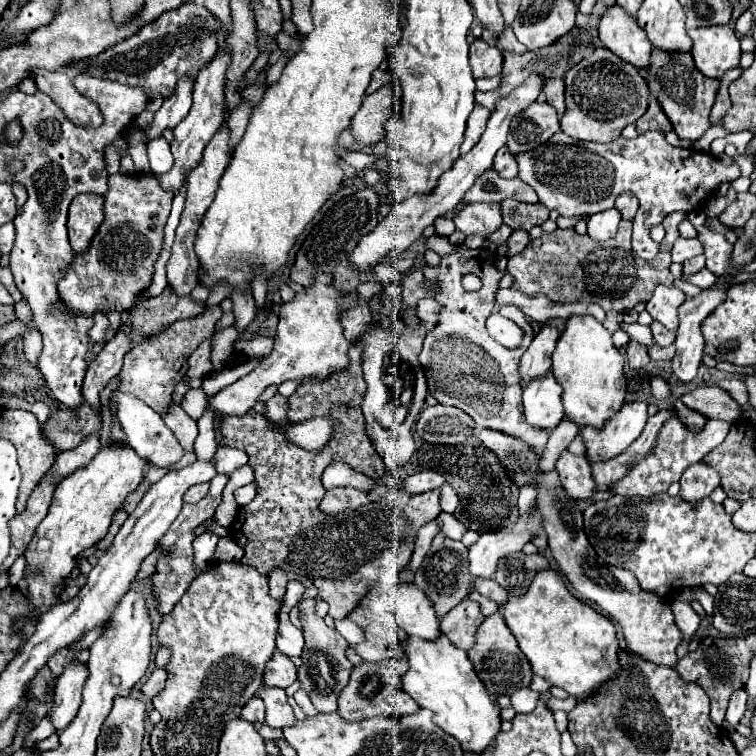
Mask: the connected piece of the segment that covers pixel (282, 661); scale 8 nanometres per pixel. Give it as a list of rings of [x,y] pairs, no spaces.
[[[275,653],[269,663],[265,665],[265,673],[263,673],[263,683],[269,687],[289,687],[297,681],[297,667],[293,665],[293,661],[283,655],[283,653]]]

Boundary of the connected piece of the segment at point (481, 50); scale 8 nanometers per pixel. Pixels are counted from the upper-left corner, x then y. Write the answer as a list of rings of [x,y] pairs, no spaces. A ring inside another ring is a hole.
[[[475,39],[469,49],[469,59],[471,59],[471,69],[473,77],[493,77],[501,73],[503,67],[503,55],[497,51],[497,47],[487,45],[481,39]]]

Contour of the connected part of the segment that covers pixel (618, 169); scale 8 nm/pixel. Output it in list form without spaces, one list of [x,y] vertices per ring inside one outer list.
[[[557,131],[547,143],[539,145],[537,149],[517,155],[515,157],[519,163],[519,177],[531,185],[539,197],[539,201],[551,211],[557,209],[563,217],[579,217],[579,215],[595,215],[599,211],[611,209],[617,195],[621,193],[635,193],[635,197],[639,199],[639,211],[633,219],[633,239],[631,239],[631,247],[633,251],[641,257],[651,261],[651,257],[657,255],[659,247],[655,241],[651,241],[649,237],[649,229],[651,225],[661,223],[667,215],[681,211],[681,213],[691,213],[693,209],[705,209],[707,207],[707,199],[717,193],[719,185],[725,181],[735,181],[741,173],[739,167],[733,163],[731,167],[721,165],[717,157],[713,157],[711,153],[697,153],[691,149],[679,149],[679,147],[671,147],[665,141],[665,133],[663,131],[645,131],[641,135],[637,135],[635,139],[625,139],[619,137],[617,141],[611,143],[585,143],[573,137],[567,137],[567,133]]]

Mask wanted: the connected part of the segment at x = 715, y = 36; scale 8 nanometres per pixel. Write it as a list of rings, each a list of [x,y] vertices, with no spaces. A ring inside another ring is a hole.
[[[711,25],[701,29],[691,29],[693,39],[691,55],[697,69],[711,79],[719,79],[727,69],[739,65],[741,49],[731,25]]]

